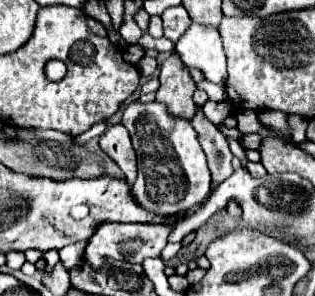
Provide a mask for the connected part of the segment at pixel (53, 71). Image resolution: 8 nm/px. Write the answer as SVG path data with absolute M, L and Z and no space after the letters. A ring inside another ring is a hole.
M51 59L51 61L45 65L45 75L47 75L49 81L65 79L65 75L67 75L67 67L65 67L59 59Z

